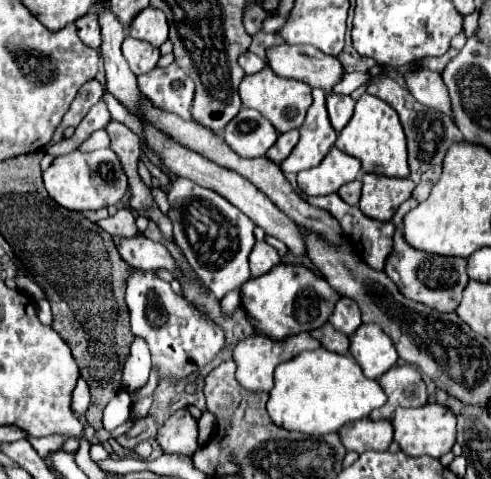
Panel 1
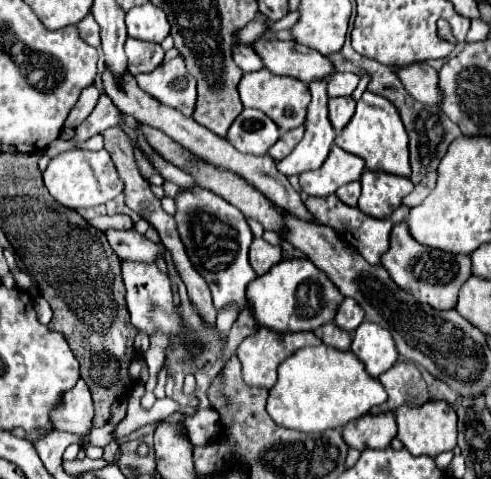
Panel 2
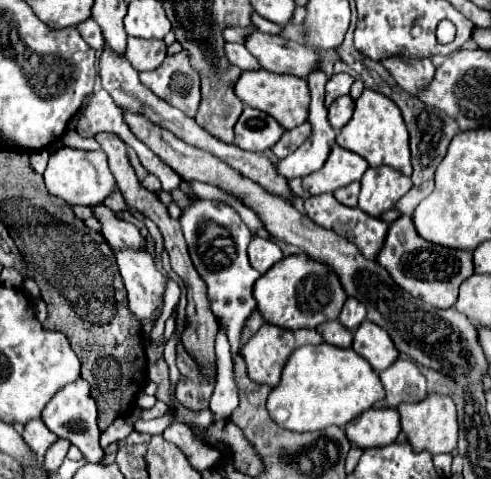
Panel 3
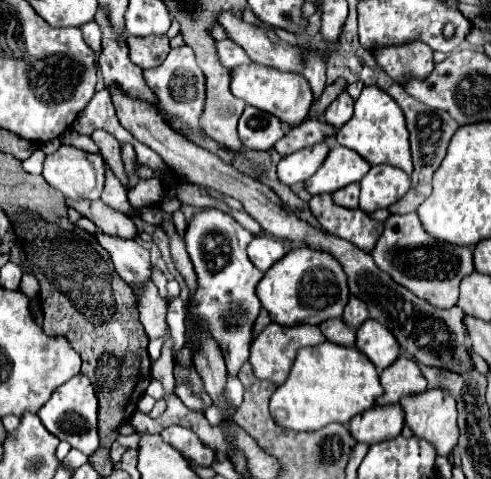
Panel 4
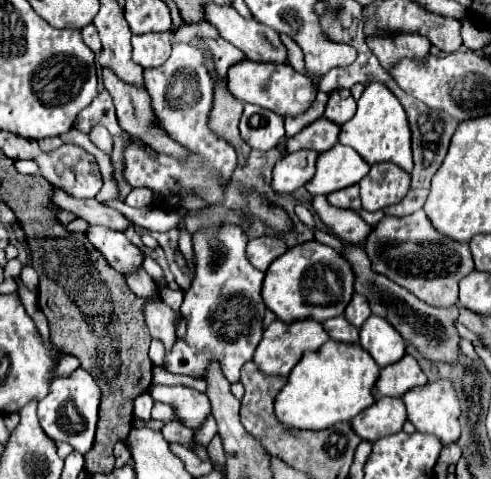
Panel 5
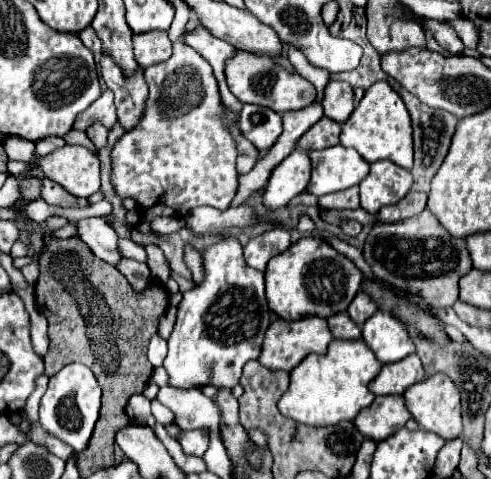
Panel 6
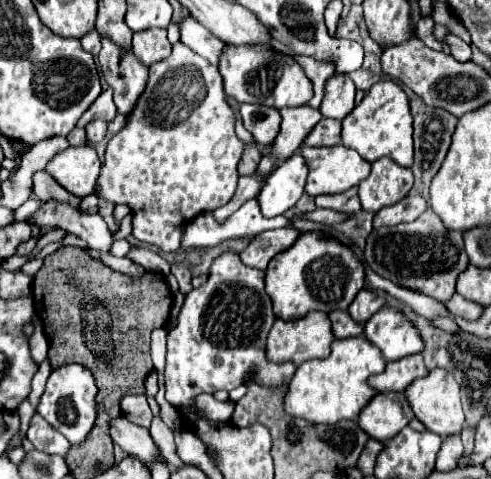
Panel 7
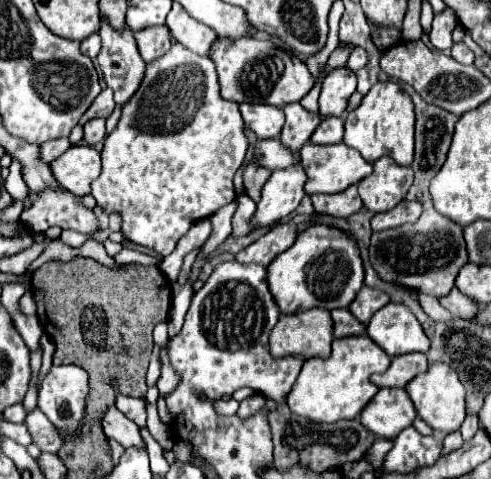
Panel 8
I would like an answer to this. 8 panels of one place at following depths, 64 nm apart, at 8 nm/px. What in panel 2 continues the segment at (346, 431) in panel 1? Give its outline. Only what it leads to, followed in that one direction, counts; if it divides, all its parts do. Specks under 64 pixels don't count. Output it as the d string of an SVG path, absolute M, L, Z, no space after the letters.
M394 412L364 414L360 420L352 420L342 428L342 436L350 448L388 448L396 436L396 416Z

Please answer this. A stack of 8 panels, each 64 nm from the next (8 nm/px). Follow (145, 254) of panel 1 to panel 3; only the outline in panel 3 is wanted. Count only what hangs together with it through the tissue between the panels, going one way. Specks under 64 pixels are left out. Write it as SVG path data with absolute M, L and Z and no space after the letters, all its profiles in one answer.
M104 204L92 206L92 214L102 222L102 236L112 248L144 248L144 238L140 236L138 228L116 216Z

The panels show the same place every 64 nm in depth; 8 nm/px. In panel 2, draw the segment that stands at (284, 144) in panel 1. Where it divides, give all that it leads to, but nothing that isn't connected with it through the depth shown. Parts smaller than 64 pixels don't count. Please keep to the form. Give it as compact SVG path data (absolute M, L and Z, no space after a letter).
M298 126L298 128L294 128L294 130L288 130L284 136L280 136L280 140L268 150L268 154L278 162L278 160L282 160L282 158L286 158L294 148L296 148L296 144L302 140L302 136L304 136L304 126Z

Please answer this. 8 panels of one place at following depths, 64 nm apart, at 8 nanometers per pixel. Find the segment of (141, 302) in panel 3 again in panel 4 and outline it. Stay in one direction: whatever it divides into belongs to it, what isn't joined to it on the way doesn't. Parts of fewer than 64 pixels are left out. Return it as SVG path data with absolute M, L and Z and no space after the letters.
M104 232L94 234L98 244L110 254L110 260L118 276L128 286L140 286L150 280L150 254L136 240L120 240L118 236L108 236Z

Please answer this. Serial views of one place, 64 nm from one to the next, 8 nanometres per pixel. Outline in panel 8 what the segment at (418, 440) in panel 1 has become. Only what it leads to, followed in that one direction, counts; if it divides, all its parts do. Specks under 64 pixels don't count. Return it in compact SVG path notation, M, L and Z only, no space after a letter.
M432 364L424 374L416 376L414 380L408 382L406 392L410 394L418 416L430 424L434 430L450 434L460 428L460 424L466 418L466 392L464 386L460 384L460 378L456 376L454 368L448 368L446 364Z

